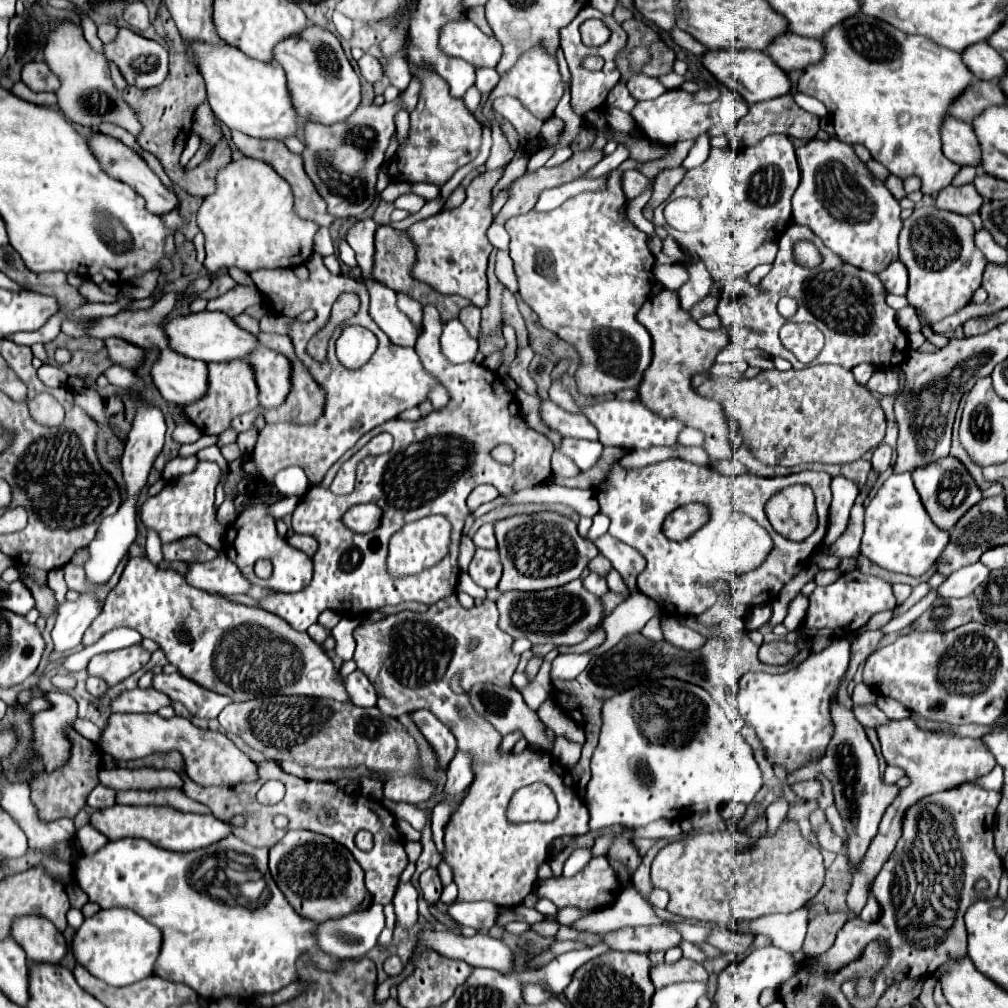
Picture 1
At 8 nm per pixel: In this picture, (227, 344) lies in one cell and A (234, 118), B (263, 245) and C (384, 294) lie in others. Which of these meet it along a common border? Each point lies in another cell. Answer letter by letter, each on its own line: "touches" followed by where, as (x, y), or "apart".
A: apart
B: apart
C: apart

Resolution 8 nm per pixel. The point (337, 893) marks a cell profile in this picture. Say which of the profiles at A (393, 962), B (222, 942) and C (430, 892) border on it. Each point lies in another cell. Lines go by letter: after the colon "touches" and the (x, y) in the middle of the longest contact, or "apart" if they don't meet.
A: apart
B: touches (284, 895)
C: apart

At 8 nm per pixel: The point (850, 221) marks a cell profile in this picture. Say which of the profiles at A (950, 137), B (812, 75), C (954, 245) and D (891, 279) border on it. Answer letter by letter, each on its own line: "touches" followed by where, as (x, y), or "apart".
A: apart
B: touches (873, 173)
C: touches (898, 239)
D: touches (887, 266)

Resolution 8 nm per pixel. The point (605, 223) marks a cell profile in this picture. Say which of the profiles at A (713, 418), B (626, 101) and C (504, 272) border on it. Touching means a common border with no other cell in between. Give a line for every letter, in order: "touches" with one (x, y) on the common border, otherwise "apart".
A: touches (651, 340)
B: apart
C: touches (514, 270)

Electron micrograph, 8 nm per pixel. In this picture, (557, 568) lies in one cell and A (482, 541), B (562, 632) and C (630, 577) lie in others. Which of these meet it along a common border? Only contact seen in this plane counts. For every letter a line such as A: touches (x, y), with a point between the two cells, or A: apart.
A: touches (495, 537)
B: touches (541, 589)
C: touches (597, 546)

